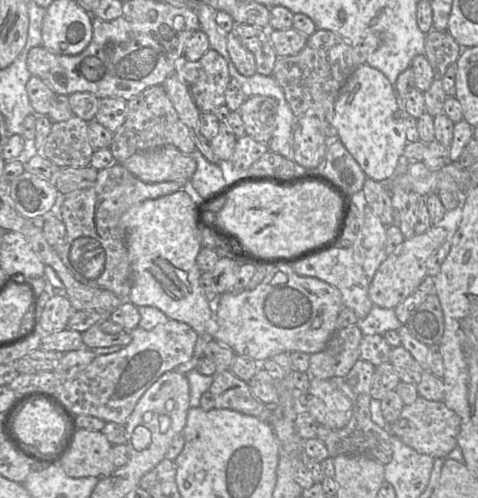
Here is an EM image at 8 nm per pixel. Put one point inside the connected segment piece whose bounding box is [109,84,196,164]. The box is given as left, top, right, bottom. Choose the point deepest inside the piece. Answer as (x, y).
(151, 122)

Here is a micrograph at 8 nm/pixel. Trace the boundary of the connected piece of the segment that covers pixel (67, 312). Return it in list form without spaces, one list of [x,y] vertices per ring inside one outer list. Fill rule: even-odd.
[[[56,293],[48,299],[43,307],[36,330],[42,333],[42,337],[64,330],[68,321],[76,310],[64,294]]]

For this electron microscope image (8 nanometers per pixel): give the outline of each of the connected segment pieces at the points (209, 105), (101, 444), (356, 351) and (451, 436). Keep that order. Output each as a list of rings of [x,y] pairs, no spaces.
[[[214,49],[198,60],[180,57],[174,72],[185,83],[200,112],[212,112],[225,103],[225,91],[231,79],[226,60]]]
[[[80,428],[70,452],[62,460],[60,466],[72,478],[109,476],[116,469],[112,462],[112,444],[101,431]]]
[[[357,325],[336,330],[322,351],[310,355],[306,371],[310,380],[345,376],[360,359],[363,336]]]
[[[418,397],[412,404],[404,405],[399,418],[389,425],[391,436],[398,437],[417,452],[433,458],[445,458],[457,447],[461,419],[443,401],[431,401]]]

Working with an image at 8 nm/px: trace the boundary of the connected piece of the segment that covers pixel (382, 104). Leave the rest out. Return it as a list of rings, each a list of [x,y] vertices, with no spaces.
[[[367,64],[356,66],[337,95],[333,125],[337,136],[367,178],[388,183],[402,168],[403,152],[408,143],[404,121],[396,90],[388,78]]]

